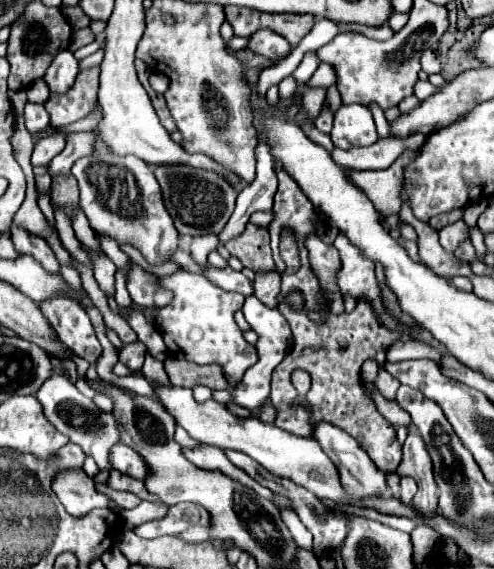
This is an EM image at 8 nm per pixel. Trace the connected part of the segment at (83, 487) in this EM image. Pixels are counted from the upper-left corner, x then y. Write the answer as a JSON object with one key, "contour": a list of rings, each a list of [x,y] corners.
{"contour":[[[83,469],[59,471],[53,481],[53,491],[69,515],[85,515],[95,507],[111,507],[109,497],[97,491],[95,481]]]}

